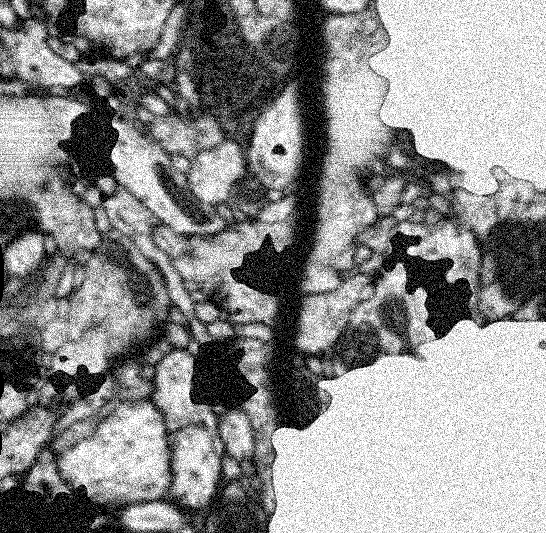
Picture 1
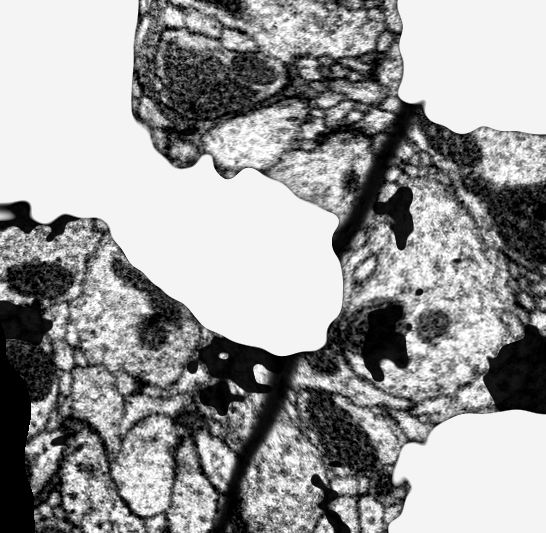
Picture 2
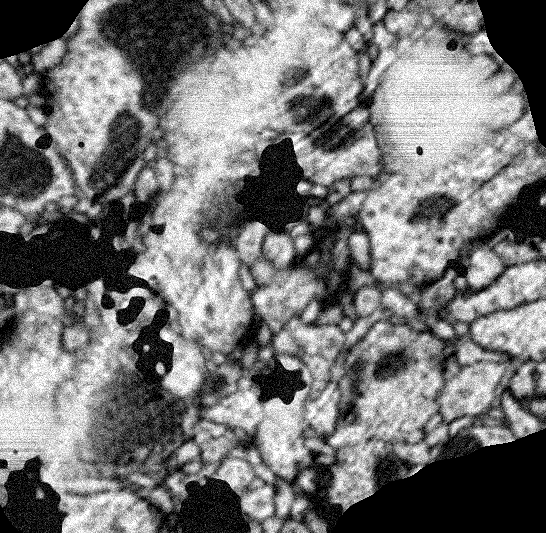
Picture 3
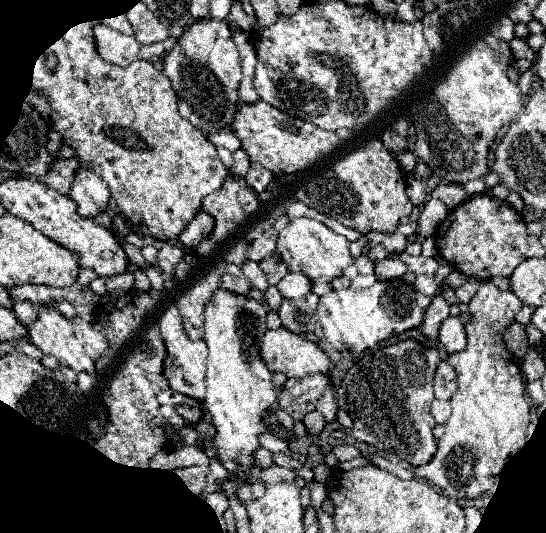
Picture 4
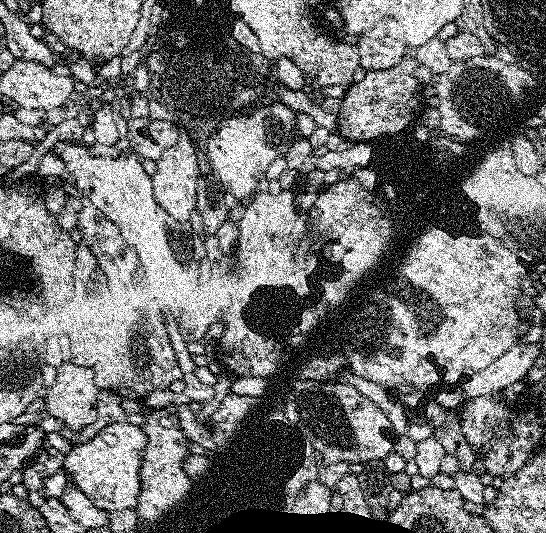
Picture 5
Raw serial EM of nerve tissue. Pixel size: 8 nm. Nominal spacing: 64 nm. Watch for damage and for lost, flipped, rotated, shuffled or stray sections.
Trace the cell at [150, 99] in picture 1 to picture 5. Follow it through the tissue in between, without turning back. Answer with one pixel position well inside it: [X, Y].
[141, 109]

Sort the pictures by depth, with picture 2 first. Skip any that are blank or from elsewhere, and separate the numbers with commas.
2, 3, 5, 4, 1

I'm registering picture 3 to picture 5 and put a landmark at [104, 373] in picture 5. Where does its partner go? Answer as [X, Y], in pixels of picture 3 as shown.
[428, 385]

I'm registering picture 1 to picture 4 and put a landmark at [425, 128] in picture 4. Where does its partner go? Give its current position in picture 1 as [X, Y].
[421, 168]

